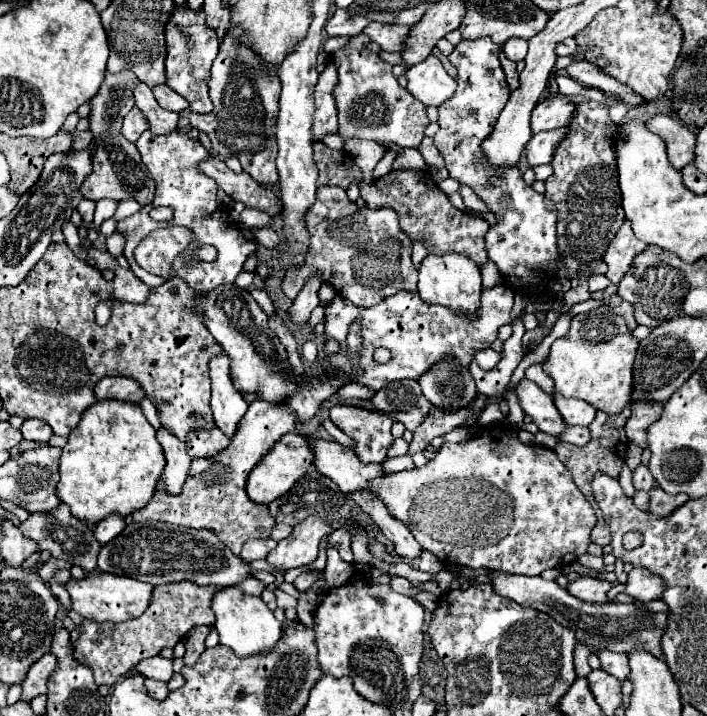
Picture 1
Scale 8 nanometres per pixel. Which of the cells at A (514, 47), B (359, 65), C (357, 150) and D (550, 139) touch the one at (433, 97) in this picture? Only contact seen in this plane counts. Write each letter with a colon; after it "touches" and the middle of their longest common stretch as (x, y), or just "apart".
A: apart
B: touches (414, 97)
C: apart
D: apart

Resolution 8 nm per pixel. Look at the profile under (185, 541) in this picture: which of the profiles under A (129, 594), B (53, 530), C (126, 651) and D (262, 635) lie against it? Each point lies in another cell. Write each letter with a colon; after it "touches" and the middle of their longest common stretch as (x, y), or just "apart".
A: touches (127, 577)
B: touches (97, 558)
C: touches (189, 581)
D: touches (229, 586)

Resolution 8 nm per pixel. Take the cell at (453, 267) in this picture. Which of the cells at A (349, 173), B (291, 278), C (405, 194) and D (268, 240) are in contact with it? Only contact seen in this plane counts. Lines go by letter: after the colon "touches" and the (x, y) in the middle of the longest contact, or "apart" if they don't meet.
A: apart
B: touches (417, 278)
C: touches (457, 252)
D: apart

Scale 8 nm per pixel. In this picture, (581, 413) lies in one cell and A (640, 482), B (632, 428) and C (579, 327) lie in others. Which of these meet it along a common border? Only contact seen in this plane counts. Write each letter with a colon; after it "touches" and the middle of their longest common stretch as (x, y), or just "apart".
A: apart
B: apart
C: touches (576, 398)

